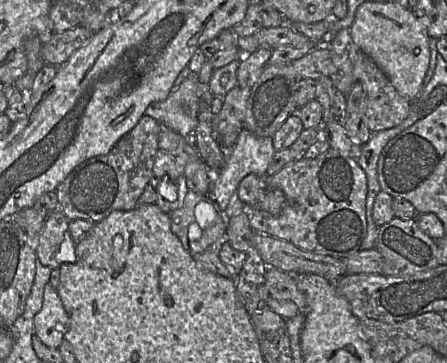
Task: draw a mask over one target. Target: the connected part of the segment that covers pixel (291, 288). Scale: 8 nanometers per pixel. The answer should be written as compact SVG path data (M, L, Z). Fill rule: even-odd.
M267 267L264 277L269 296L277 300L290 300L297 305L299 313L308 314L307 298L298 289L293 274L288 274L274 267Z

